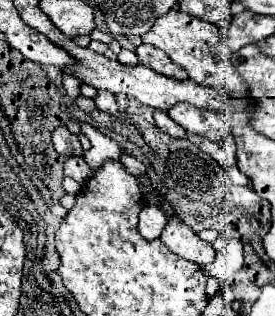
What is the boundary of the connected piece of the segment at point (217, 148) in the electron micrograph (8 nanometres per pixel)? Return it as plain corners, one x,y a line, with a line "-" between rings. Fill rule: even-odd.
190,135
188,139
194,145
198,145
204,153
208,153
210,157
214,157
218,161
226,169
226,173
230,175
234,185
248,185
250,183
250,179
236,165
236,145
234,145
232,135
228,135
228,137
220,139
220,141
210,141
210,139
200,137
200,135

